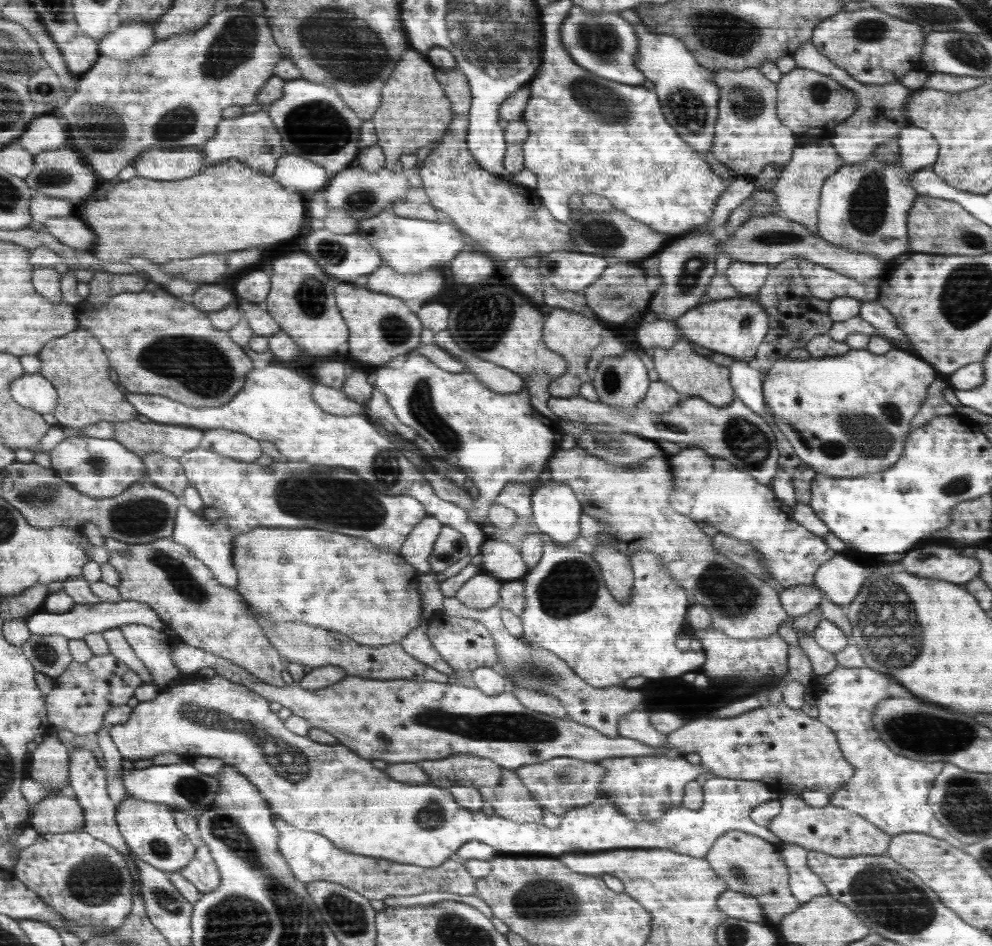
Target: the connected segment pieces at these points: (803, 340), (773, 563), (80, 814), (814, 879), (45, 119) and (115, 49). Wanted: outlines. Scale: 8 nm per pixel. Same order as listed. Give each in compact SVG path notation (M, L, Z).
M798 259L782 262L769 270L765 284L758 292L757 300L768 314L769 330L758 346L757 356L748 364L761 373L768 372L776 360L785 358L794 348L805 348L812 338L827 334L834 325L828 313L831 302L822 301L810 293L805 278L801 274Z
M683 448L667 458L668 465L674 466L674 474L678 474L678 484L675 484L678 490L671 496L674 506L678 506L686 518L704 522L706 526L716 528L718 534L728 534L760 552L764 570L779 588L810 586L816 580L814 574L818 566L832 558L832 550L823 537L808 532L792 520L794 508L784 506L774 498L772 488L758 482L748 472L738 470L733 463L710 455L702 448Z
M52 795L44 803L36 806L32 826L41 834L60 834L84 831L85 811L76 796Z
M781 842L779 847L786 867L789 868L790 890L798 902L805 903L816 897L829 896L828 888L816 874L813 874L809 866L809 851L804 846Z
M42 116L14 144L24 146L32 154L42 154L46 150L64 148L70 142L68 142L68 132L66 132L64 124L60 122L60 118L56 118L56 116Z
M138 18L130 24L121 24L114 28L120 28L114 32L114 36L106 36L100 42L100 50L103 56L114 56L118 60L132 60L146 56L154 45L158 44L156 40L157 24L150 22L140 22Z

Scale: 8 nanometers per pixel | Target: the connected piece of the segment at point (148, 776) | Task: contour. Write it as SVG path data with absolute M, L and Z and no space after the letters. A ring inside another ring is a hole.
M186 758L183 764L166 764L166 766L154 766L143 770L121 769L121 778L128 788L128 794L135 800L154 802L155 804L167 805L174 810L190 812L200 818L209 812L217 801L218 794L222 790L219 776L209 776L197 770L192 760Z

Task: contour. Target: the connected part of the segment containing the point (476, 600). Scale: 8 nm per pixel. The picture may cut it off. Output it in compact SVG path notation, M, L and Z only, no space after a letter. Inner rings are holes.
M480 572L466 581L455 597L468 607L486 610L501 601L501 588L501 581Z

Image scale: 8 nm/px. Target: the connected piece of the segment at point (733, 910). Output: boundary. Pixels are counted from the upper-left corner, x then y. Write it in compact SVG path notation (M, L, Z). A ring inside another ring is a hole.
M727 889L721 894L718 904L732 918L746 919L748 922L760 922L764 918L761 904L750 894Z

